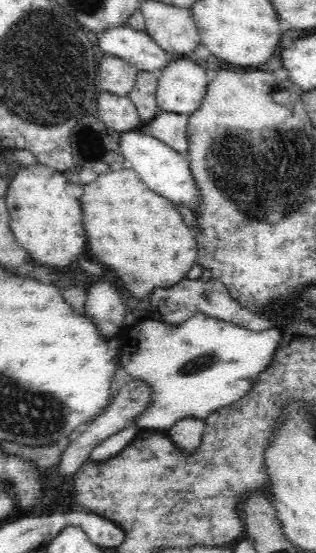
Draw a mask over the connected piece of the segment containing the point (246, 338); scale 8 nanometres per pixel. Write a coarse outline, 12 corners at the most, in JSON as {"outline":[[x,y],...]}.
{"outline":[[194,312],[125,330],[149,385],[136,426],[167,432],[244,398],[282,340]]}

